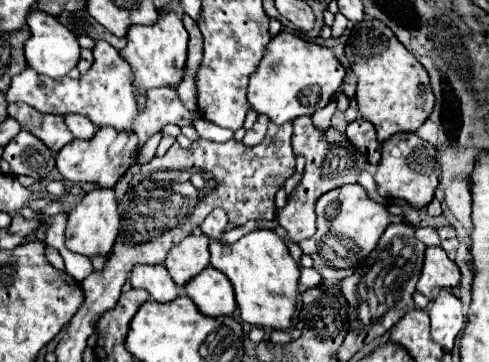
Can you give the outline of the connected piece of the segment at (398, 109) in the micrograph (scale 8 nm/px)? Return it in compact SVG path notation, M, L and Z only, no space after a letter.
M362 21L352 29L346 59L358 77L358 111L376 127L380 143L396 133L414 133L428 119L434 107L428 73L382 21Z

